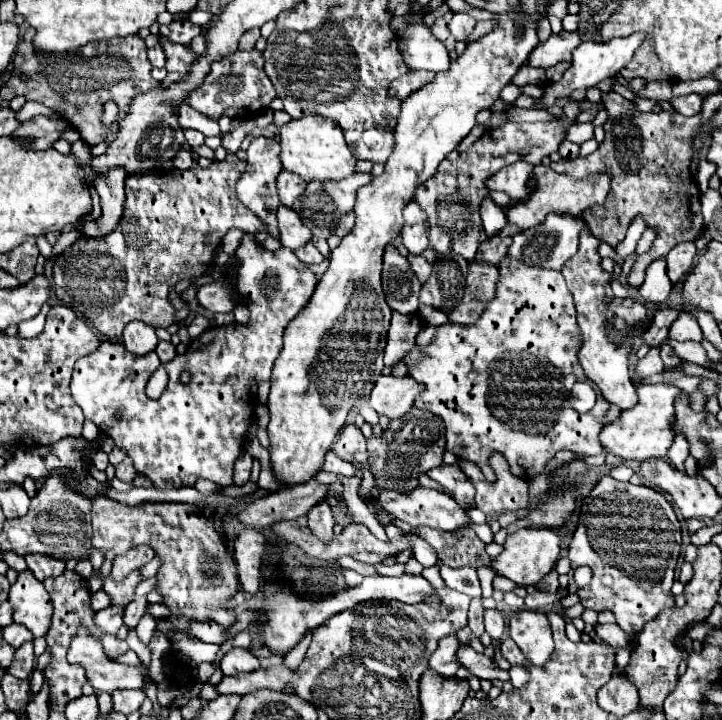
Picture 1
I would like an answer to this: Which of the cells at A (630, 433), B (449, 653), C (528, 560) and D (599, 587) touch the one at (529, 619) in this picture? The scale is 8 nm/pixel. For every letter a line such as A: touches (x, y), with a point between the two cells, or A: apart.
A: apart
B: apart
C: apart
D: apart

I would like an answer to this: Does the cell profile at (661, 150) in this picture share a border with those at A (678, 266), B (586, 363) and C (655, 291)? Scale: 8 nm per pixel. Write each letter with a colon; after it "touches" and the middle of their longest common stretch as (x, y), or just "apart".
A: touches (678, 243)
B: touches (594, 235)
C: touches (646, 268)

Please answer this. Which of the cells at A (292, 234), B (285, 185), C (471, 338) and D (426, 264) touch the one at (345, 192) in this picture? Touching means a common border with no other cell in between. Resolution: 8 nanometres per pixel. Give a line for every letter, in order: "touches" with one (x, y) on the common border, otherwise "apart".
A: touches (302, 220)
B: touches (300, 195)
C: apart
D: apart

